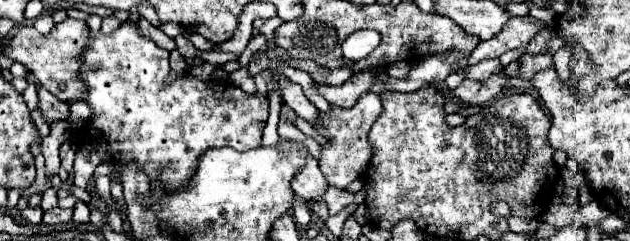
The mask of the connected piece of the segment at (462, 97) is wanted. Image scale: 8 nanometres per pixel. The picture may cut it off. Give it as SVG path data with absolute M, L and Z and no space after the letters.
M503 71L497 73L497 77L489 77L489 81L463 79L463 83L457 89L453 89L453 97L465 105L483 105L495 99L507 81L509 77L505 77Z

